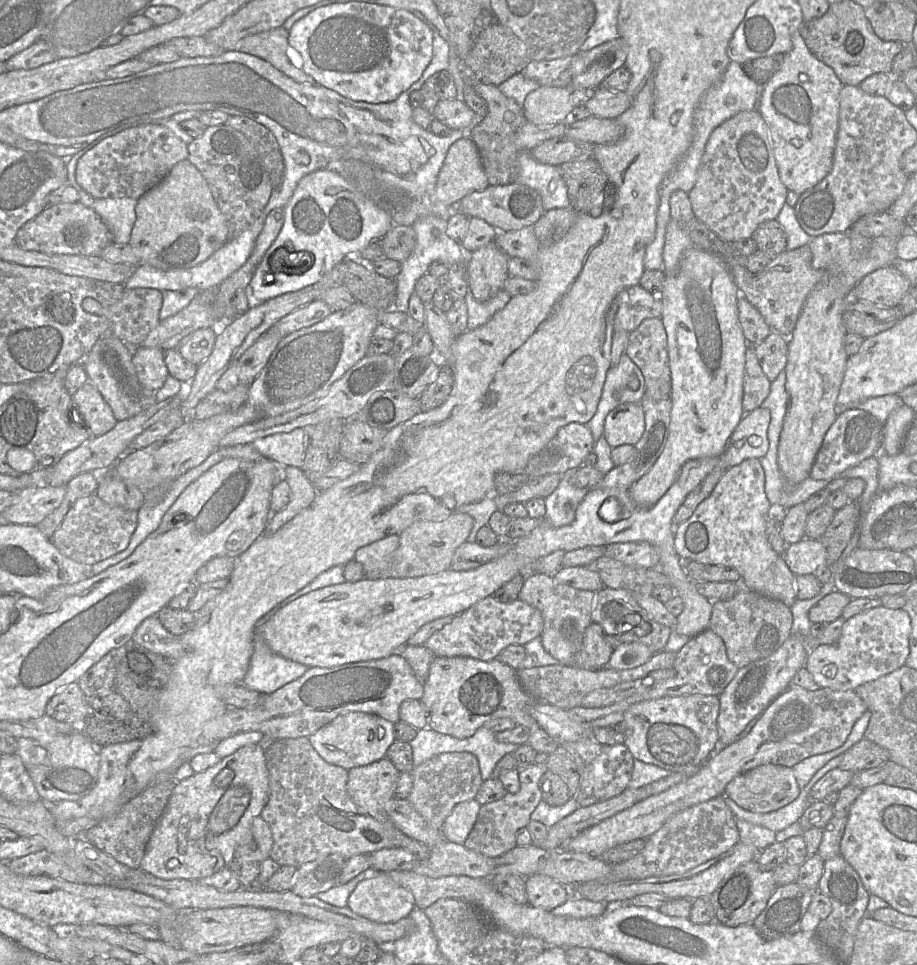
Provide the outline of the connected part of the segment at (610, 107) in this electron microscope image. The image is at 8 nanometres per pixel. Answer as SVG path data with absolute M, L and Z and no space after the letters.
M597 88L594 96L585 104L592 115L599 118L616 119L630 107L630 99L625 91Z

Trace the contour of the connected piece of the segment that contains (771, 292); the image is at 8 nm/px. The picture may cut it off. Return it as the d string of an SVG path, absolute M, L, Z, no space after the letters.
M694 218L683 226L692 244L719 256L739 289L739 293L761 313L772 331L788 338L796 325L803 305L810 292L826 280L827 271L812 267L812 253L809 244L794 250L785 250L772 257L768 265L757 273L750 272L746 267L746 257L741 256L733 243L727 242L711 231L705 224Z

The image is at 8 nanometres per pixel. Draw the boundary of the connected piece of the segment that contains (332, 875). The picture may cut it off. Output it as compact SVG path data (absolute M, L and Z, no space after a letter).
M333 853L298 867L292 891L301 897L316 896L339 884L343 867L348 859Z

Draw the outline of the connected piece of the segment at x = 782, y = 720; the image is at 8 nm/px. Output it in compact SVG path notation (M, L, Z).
M790 686L765 709L761 718L744 737L718 749L693 775L668 790L644 799L632 807L582 831L565 850L601 857L607 850L637 839L647 839L676 813L724 796L727 784L736 776L763 764L793 767L802 760L841 747L855 722L867 711L855 690L820 688L808 691Z

